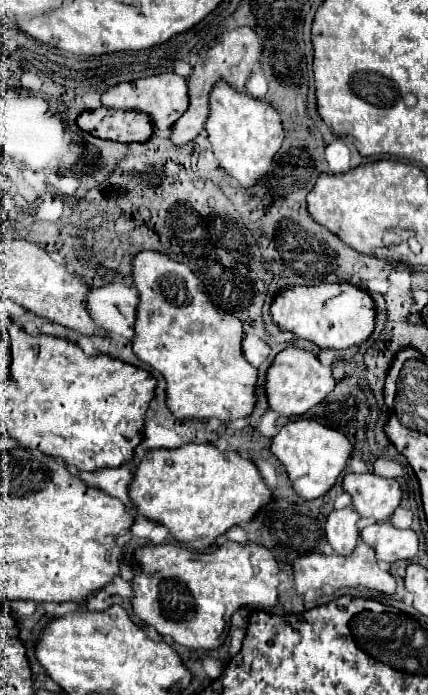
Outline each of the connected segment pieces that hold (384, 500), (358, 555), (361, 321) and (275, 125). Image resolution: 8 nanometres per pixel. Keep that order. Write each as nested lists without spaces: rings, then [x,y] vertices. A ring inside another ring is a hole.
[[[346,474],[342,488],[352,496],[352,506],[362,516],[358,522],[359,531],[370,524],[390,522],[390,514],[402,498],[396,480],[386,480],[374,474]]]
[[[360,542],[350,556],[302,554],[300,558],[296,558],[292,562],[292,568],[294,568],[294,586],[296,586],[298,594],[306,594],[308,590],[318,590],[324,584],[328,584],[332,588],[346,588],[346,586],[356,588],[356,586],[362,586],[362,588],[372,588],[372,590],[384,592],[384,594],[394,594],[394,590],[396,590],[394,578],[388,572],[378,568],[378,562],[374,558],[374,550],[364,542]]]
[[[352,284],[292,286],[278,292],[270,306],[274,322],[298,338],[314,342],[318,348],[348,348],[362,344],[374,330],[374,302],[370,294]]]
[[[226,80],[216,82],[210,92],[210,114],[204,126],[220,166],[244,188],[254,186],[258,178],[270,170],[270,162],[282,146],[284,138],[280,114],[276,108],[266,100],[246,94],[244,90],[236,90]]]

